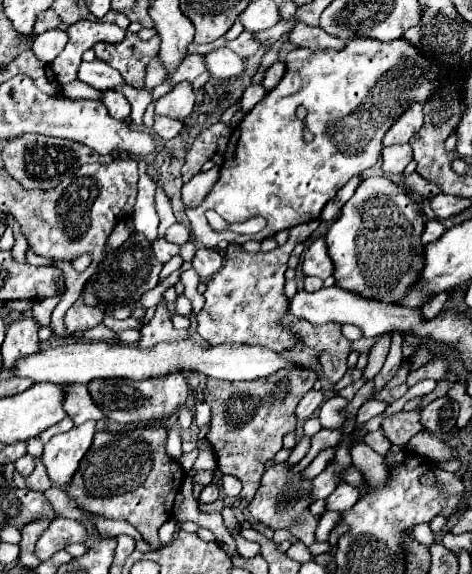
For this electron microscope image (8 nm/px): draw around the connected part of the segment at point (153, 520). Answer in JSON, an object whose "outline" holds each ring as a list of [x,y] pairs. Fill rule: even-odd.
{"outline":[[[147,428],[123,434],[97,432],[93,444],[67,486],[69,498],[87,514],[133,524],[153,548],[159,548],[157,530],[173,514],[175,492],[181,492],[185,470],[165,452],[167,430]]]}

